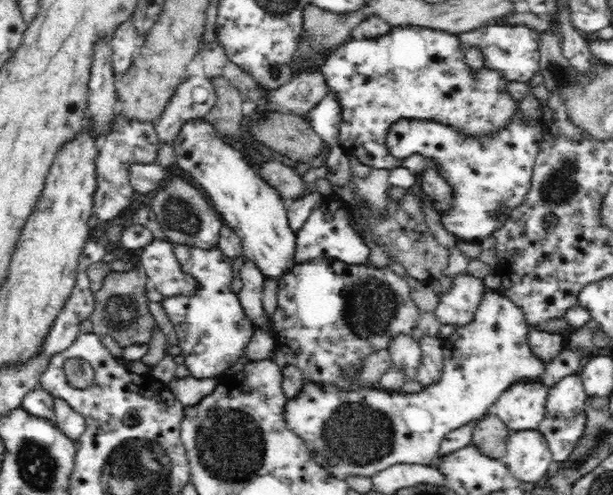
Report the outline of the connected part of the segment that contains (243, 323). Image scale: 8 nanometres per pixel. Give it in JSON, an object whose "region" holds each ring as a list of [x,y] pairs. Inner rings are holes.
{"region":[[[174,244],[176,256],[184,271],[190,272],[196,277],[200,284],[200,291],[196,291],[192,297],[176,295],[174,297],[164,297],[161,301],[165,313],[168,315],[178,337],[178,346],[184,356],[184,364],[190,368],[194,378],[214,378],[222,374],[226,368],[230,367],[235,361],[244,357],[248,343],[254,337],[255,324],[248,318],[244,311],[238,294],[230,289],[232,279],[234,279],[234,269],[232,269],[233,259],[225,255],[216,246],[213,248],[201,248],[190,246],[190,244]]]}

